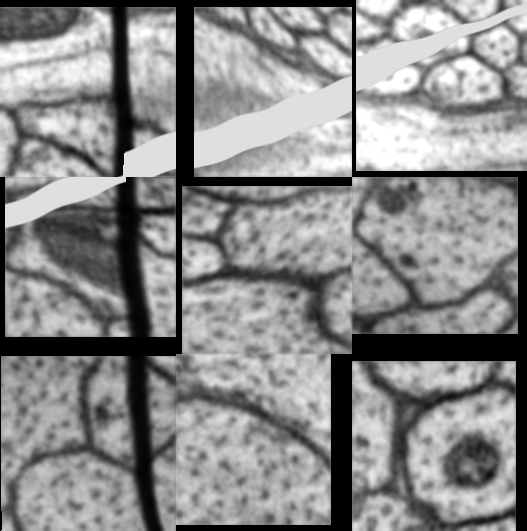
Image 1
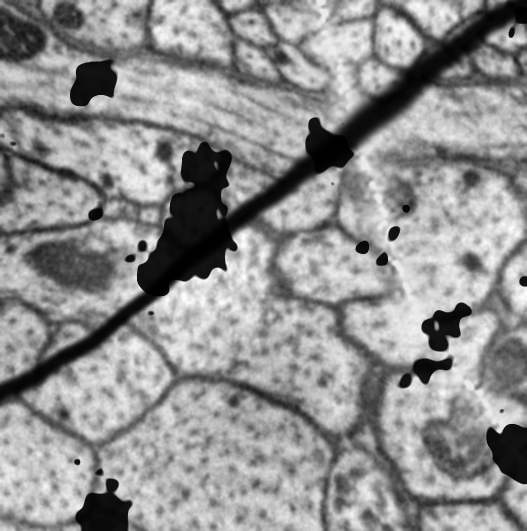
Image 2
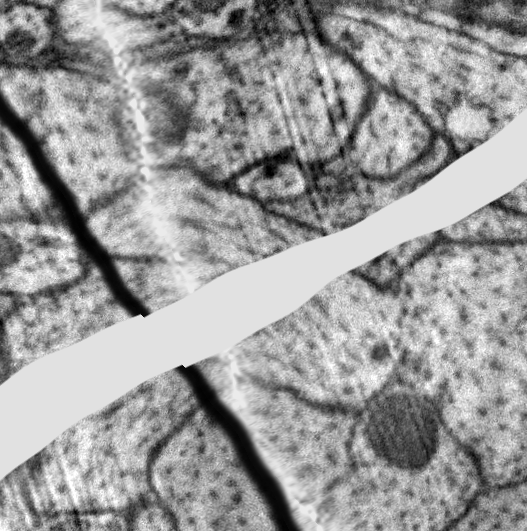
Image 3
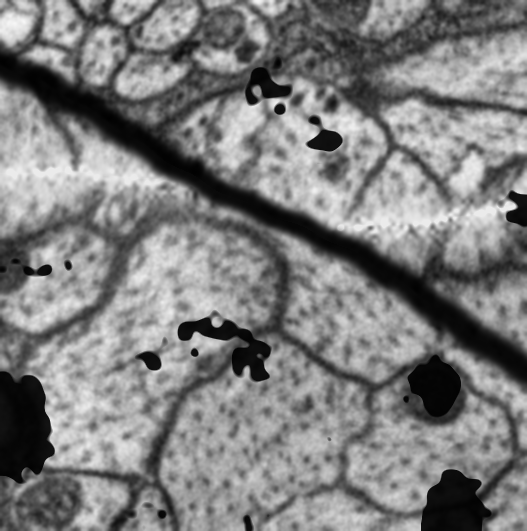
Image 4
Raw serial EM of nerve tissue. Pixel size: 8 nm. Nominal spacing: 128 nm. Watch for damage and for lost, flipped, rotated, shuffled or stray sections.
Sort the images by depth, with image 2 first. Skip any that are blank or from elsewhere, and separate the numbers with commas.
2, 1, 4, 3

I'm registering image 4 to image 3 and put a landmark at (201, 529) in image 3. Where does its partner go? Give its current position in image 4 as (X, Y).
(190, 508)

